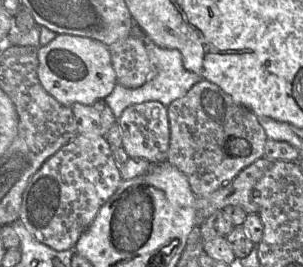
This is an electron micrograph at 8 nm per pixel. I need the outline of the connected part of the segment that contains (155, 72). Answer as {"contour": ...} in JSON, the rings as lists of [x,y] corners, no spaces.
{"contour":[[[135,21],[131,35],[141,39],[146,46],[151,60],[150,78],[142,86],[133,89],[124,87],[119,83],[116,84],[114,90],[104,100],[117,119],[120,118],[127,107],[138,103],[159,101],[167,107],[174,100],[185,96],[196,83],[203,79],[200,75],[184,67],[182,54],[178,49],[167,49],[158,46]]]}

